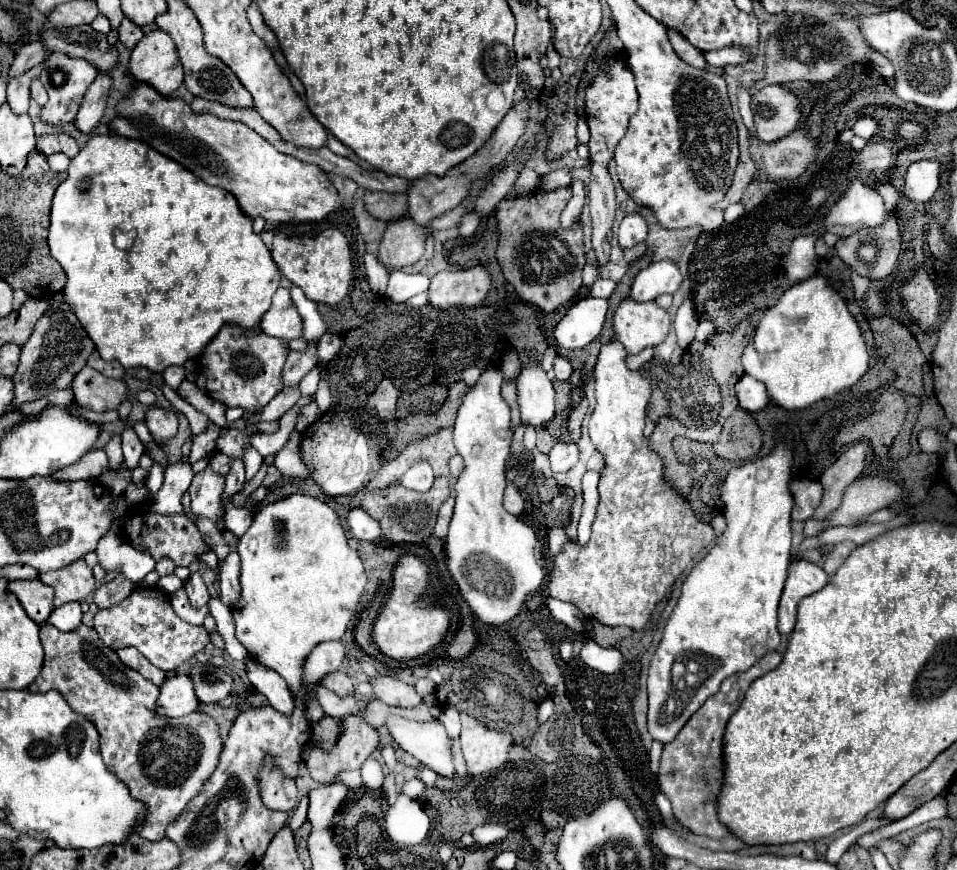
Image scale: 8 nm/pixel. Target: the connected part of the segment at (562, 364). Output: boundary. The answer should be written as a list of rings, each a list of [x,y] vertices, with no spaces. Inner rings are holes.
[[[556,356],[554,360],[554,372],[556,372],[556,380],[568,380],[570,374],[572,374],[572,366],[566,358],[562,356]]]

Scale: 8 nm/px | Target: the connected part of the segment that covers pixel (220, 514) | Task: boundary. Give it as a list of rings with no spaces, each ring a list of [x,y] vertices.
[[[206,468],[194,476],[188,492],[192,498],[190,504],[192,514],[208,518],[218,530],[222,530],[224,528],[224,508],[222,508],[224,476]]]

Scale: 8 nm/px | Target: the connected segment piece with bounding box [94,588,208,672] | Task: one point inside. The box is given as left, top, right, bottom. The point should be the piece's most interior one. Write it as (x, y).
(145, 620)

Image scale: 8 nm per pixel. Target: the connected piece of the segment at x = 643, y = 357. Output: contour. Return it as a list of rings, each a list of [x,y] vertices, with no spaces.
[[[644,348],[642,352],[628,356],[628,358],[626,358],[626,364],[628,364],[632,370],[638,370],[638,368],[642,368],[652,356],[654,356],[654,348]]]

